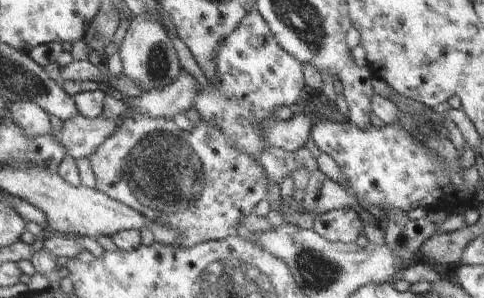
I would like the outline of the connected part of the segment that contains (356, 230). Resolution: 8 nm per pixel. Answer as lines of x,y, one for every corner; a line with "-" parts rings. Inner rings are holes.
350,208
333,209
313,218
311,230
328,242
354,243
364,231
359,216

